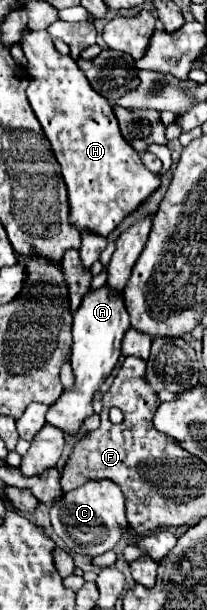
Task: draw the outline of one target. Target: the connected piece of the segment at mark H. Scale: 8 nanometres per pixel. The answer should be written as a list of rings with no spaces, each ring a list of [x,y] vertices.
[[[28,30],[20,38],[20,48],[28,58],[28,100],[30,106],[42,124],[46,138],[52,144],[54,156],[62,168],[62,178],[68,188],[68,208],[70,208],[70,224],[78,232],[92,232],[98,236],[108,236],[128,214],[132,214],[144,200],[148,200],[160,188],[160,174],[152,174],[144,164],[140,154],[122,138],[118,120],[110,102],[92,90],[88,78],[78,68],[78,64],[70,56],[62,56],[46,30]]]

